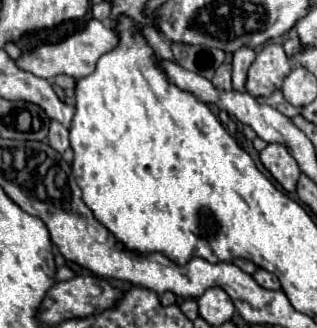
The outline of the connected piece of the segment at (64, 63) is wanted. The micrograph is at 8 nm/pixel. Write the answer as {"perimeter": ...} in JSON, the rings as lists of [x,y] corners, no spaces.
{"perimeter":[[[90,19],[84,25],[82,31],[72,33],[62,43],[56,43],[56,45],[38,45],[32,53],[22,55],[16,63],[22,69],[26,69],[26,71],[30,71],[30,73],[34,73],[38,77],[44,77],[44,79],[52,79],[52,77],[56,77],[60,73],[66,73],[70,77],[80,79],[80,77],[86,77],[88,73],[92,73],[92,69],[96,67],[96,61],[104,53],[112,51],[118,43],[120,43],[120,35],[116,31],[112,31],[110,27],[106,27],[104,23],[100,23],[98,19]]]}

